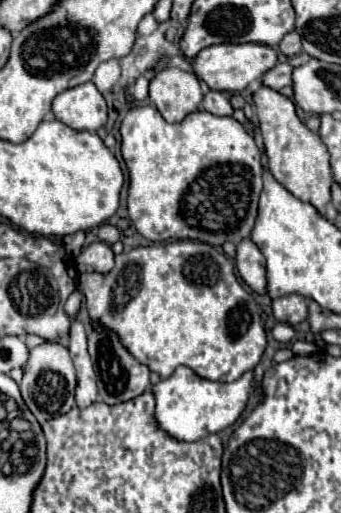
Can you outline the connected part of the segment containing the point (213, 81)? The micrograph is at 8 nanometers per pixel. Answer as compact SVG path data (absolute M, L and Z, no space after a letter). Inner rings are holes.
M245 43L245 45L211 45L199 51L195 59L191 59L191 71L207 83L209 89L213 91L231 91L239 93L243 91L249 83L259 81L265 71L269 71L277 63L277 51L267 45L257 45L257 43Z

